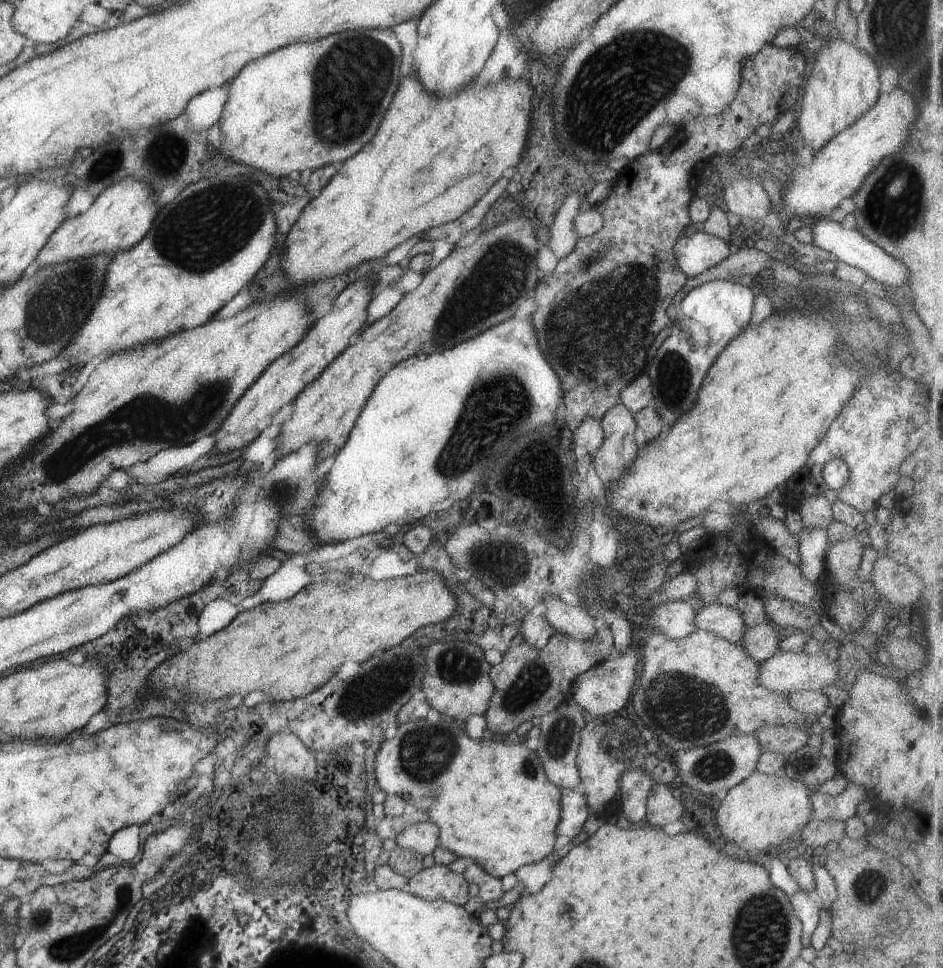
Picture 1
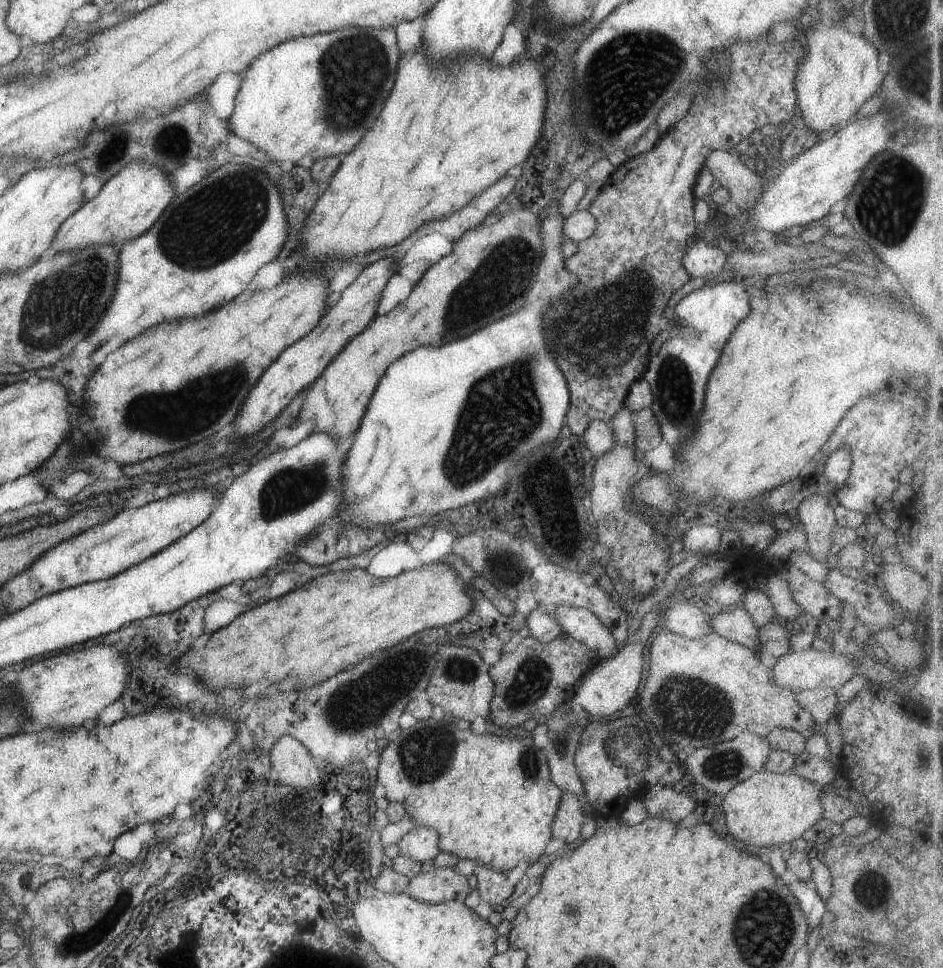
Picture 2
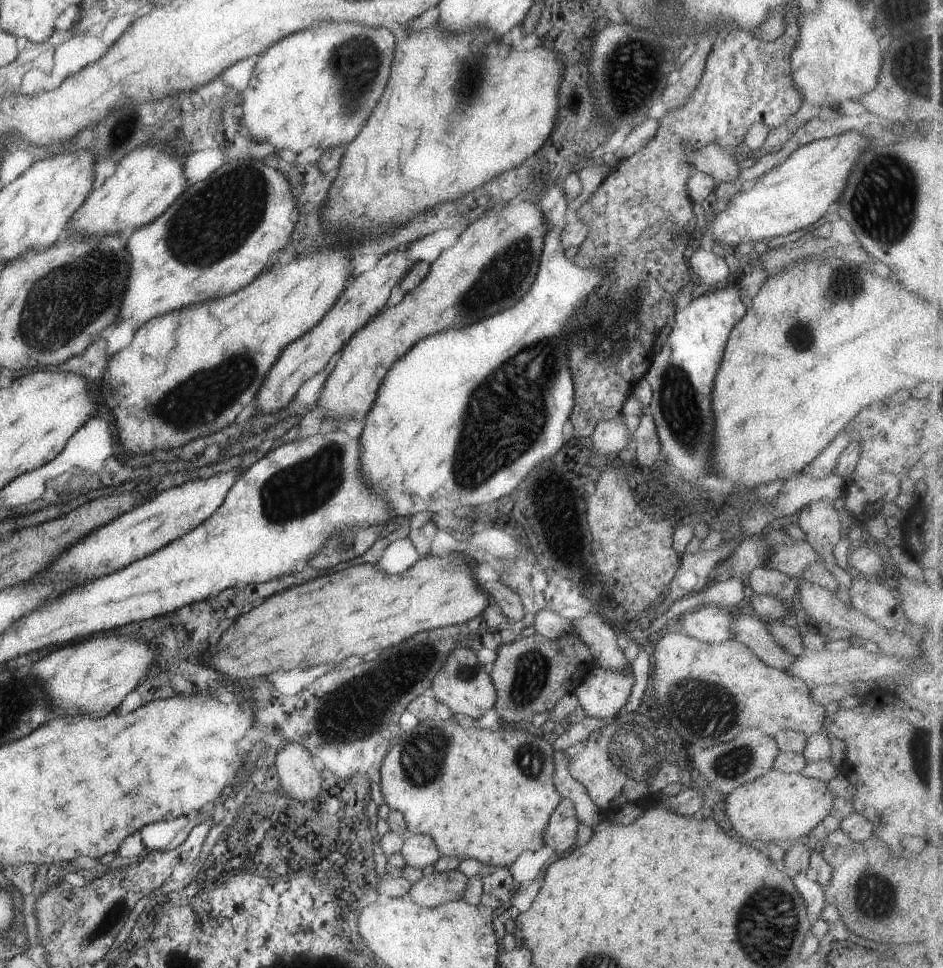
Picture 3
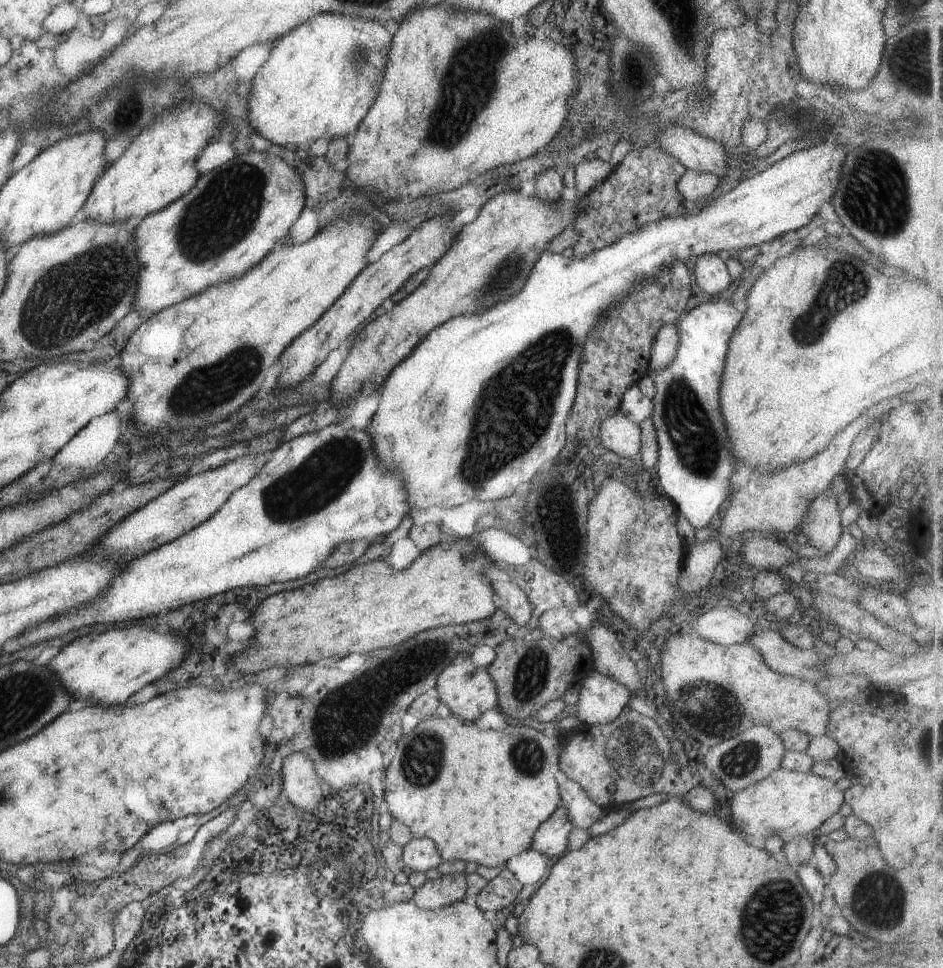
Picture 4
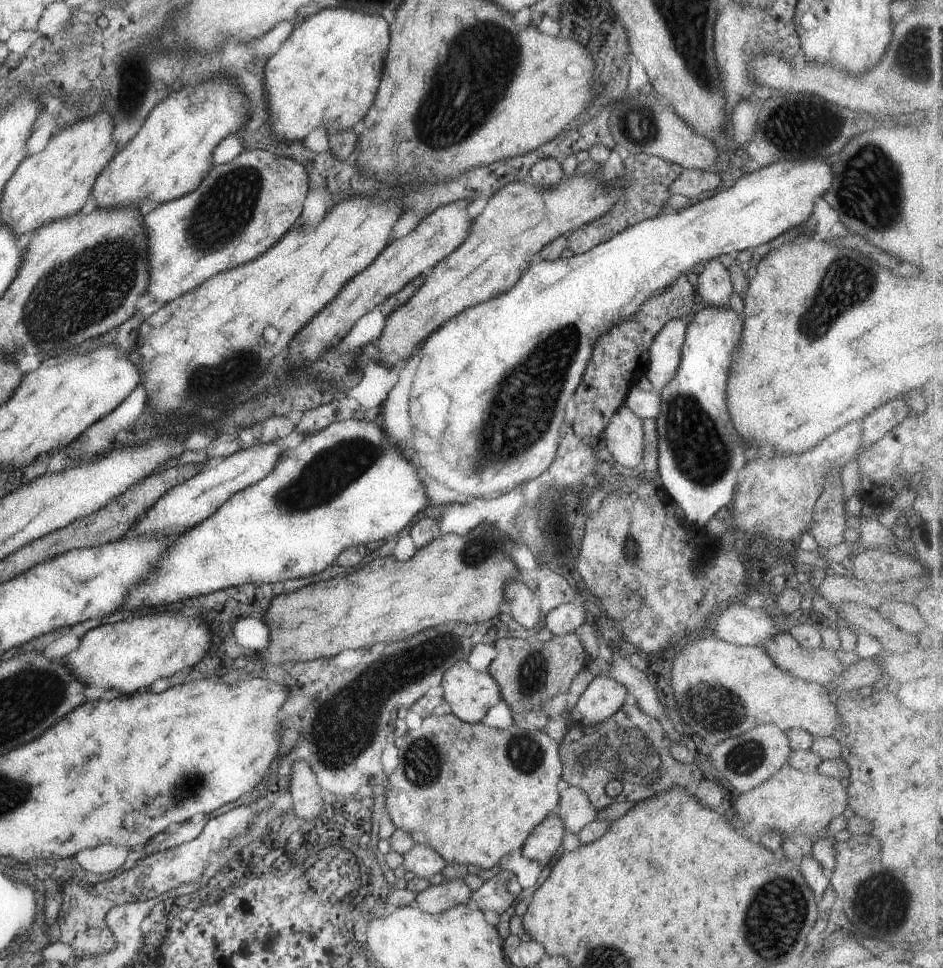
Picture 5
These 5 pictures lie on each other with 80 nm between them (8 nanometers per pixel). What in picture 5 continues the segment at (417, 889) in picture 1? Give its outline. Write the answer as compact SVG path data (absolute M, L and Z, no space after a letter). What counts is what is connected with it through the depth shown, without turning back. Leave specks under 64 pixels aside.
M444 878L441 883L437 885L429 885L426 889L418 892L415 895L413 902L411 902L411 905L419 909L421 912L433 914L443 912L458 904L469 904L469 896L469 888L465 885L463 879L447 880Z

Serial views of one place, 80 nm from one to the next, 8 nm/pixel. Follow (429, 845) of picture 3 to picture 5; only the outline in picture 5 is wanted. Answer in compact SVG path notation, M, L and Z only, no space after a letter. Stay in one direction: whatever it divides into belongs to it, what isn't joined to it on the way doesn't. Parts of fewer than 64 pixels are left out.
M414 844L409 847L402 856L402 866L407 872L407 876L427 879L433 874L440 872L446 862L426 844Z

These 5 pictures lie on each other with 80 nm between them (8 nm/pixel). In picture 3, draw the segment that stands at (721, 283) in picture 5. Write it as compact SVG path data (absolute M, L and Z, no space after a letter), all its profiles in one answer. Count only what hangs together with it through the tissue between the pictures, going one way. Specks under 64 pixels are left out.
M698 247L694 248L694 253L689 258L688 265L701 278L700 282L707 284L707 286L721 284L729 274L722 256Z

